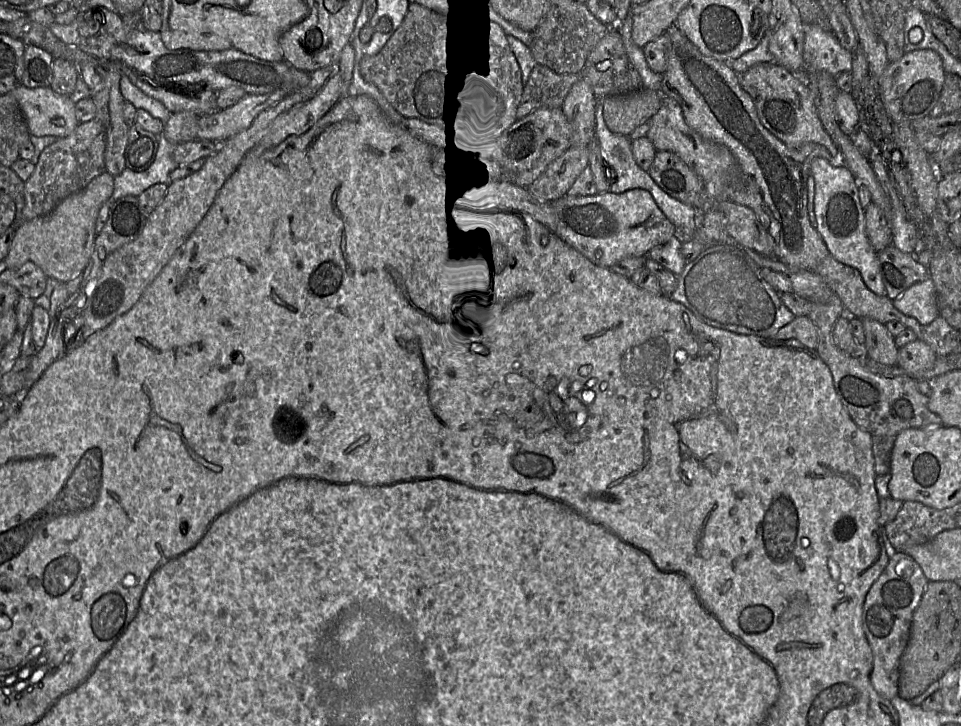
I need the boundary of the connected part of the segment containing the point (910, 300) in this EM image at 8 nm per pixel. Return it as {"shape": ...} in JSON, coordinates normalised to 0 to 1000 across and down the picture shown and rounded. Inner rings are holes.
{"shape":[[[968,380],[960,387],[947,394],[938,406],[930,412],[929,417],[940,433],[953,438],[959,446],[967,446],[978,434],[973,391]]]}

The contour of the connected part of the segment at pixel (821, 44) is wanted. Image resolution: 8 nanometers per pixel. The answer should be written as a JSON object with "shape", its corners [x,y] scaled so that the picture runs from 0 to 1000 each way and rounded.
{"shape":[[[836,34],[836,83],[842,96],[860,98],[866,105],[887,98],[887,73],[877,66],[866,43],[850,34]]]}

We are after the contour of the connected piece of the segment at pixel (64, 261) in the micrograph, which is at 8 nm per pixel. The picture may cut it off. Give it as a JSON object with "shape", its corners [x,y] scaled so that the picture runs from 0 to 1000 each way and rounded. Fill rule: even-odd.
{"shape":[[[108,236],[85,262],[66,274],[51,295],[22,307],[16,320],[10,344],[4,360],[8,371],[16,371],[32,360],[44,371],[50,383],[57,383],[63,390],[70,390],[75,383],[86,376],[98,344],[100,320],[99,307],[104,287],[116,271],[119,259],[119,244]]]}

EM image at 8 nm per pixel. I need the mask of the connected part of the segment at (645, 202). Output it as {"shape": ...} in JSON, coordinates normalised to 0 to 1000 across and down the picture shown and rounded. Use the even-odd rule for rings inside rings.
{"shape":[[[661,259],[648,266],[621,266],[615,270],[585,273],[575,281],[576,317],[586,332],[619,365],[634,369],[651,354],[673,353],[678,342],[703,325],[702,310],[689,293],[678,269]]]}

